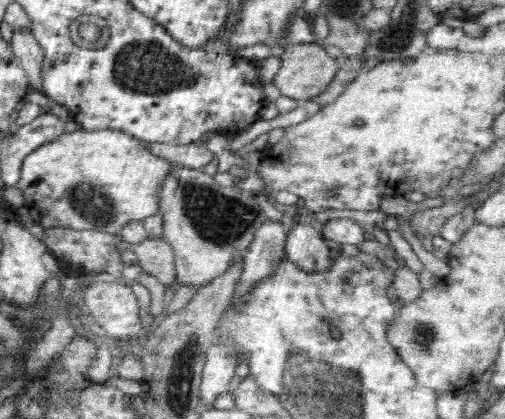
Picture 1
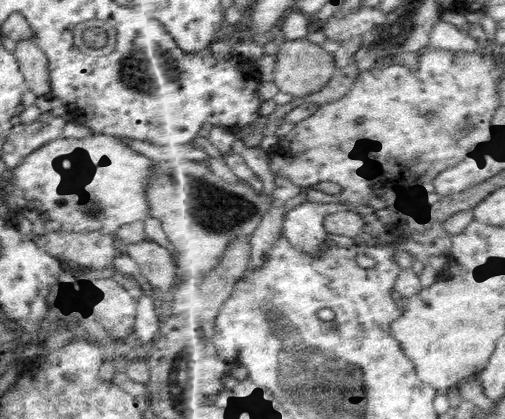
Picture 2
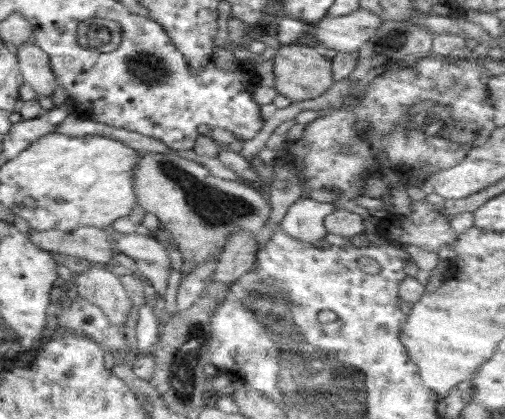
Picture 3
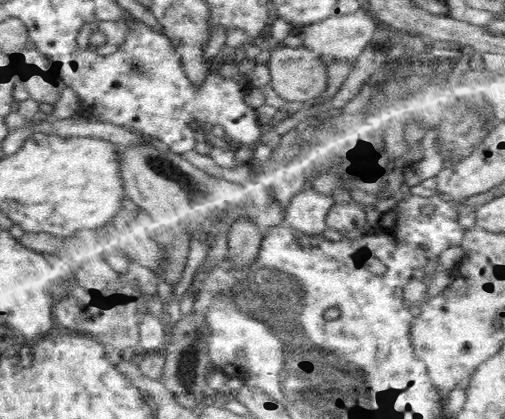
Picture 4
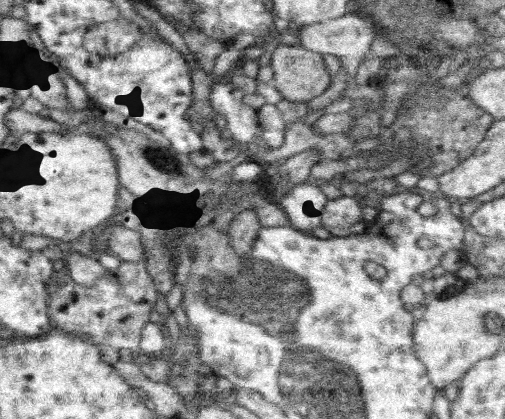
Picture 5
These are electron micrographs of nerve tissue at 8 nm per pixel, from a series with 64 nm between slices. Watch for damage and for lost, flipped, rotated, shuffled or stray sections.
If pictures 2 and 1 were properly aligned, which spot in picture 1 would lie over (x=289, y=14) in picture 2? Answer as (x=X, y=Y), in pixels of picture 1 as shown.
(x=290, y=18)

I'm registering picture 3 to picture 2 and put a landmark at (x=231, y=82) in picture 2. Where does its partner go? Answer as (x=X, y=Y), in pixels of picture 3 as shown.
(x=232, y=86)

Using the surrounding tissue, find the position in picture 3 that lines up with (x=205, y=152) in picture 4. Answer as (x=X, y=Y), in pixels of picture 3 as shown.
(x=208, y=151)

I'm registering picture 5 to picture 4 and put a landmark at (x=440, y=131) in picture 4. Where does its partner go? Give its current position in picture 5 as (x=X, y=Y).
(x=437, y=132)

